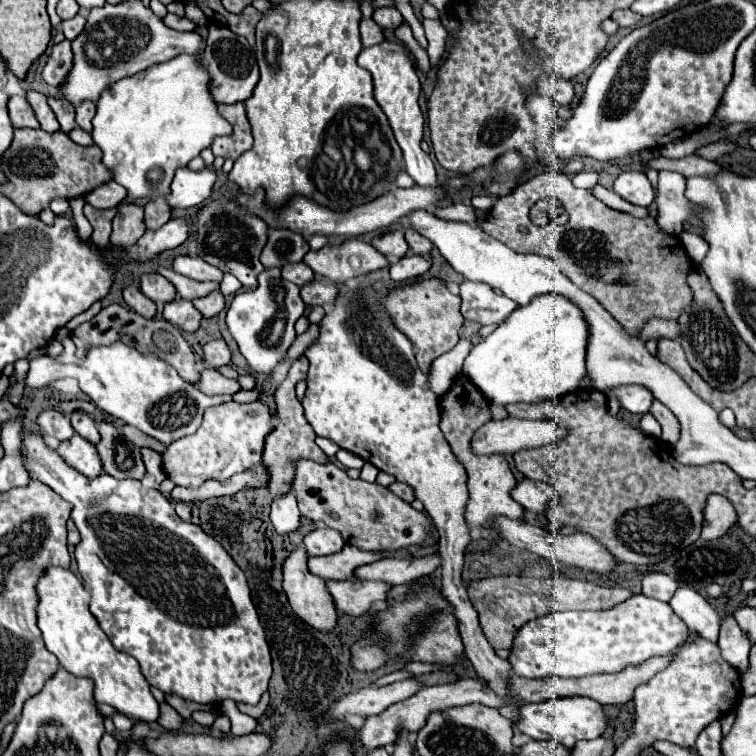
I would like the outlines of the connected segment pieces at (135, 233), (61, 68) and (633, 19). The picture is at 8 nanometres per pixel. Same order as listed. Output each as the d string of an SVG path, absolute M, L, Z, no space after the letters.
M121 203L119 213L113 219L111 245L115 245L117 249L127 249L135 245L143 233L145 233L143 209L131 203Z
M65 39L57 45L53 45L51 55L43 67L43 81L51 87L57 87L63 83L67 71L71 69L71 61L73 61L73 53L71 53L71 43Z
M621 9L621 11L615 11L611 15L611 19L619 25L619 27L635 27L639 21L641 21L641 15L633 13L631 9Z

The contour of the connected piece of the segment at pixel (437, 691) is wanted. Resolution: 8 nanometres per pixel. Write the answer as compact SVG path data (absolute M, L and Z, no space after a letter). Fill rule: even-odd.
M461 679L455 683L447 683L447 685L425 687L419 693L415 693L413 697L409 697L409 701L401 701L397 705L391 705L389 709L385 709L379 715L367 717L365 723L359 729L355 729L355 743L359 743L359 747L363 747L365 751L395 743L397 733L401 733L401 729L409 729L409 733L417 733L425 725L425 721L431 713L445 711L445 709L459 707L459 705L467 705L467 703L483 703L489 707L501 707L503 705L503 701L485 683L475 681L475 679Z

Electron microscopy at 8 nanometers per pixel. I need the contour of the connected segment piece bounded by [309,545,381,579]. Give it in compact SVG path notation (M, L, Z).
M345 545L341 553L325 557L309 557L309 571L323 579L347 579L353 575L353 569L377 561L379 553L367 553L353 545Z

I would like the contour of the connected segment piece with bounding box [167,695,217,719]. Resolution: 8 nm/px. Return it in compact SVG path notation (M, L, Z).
M167 695L167 703L169 703L171 707L175 707L175 709L179 711L179 715L183 715L185 719L189 719L191 713L197 711L197 709L203 709L203 711L217 711L217 709L213 709L213 707L201 707L201 705L197 705L197 703L185 701L185 699L181 699L181 697L177 699L175 695Z

